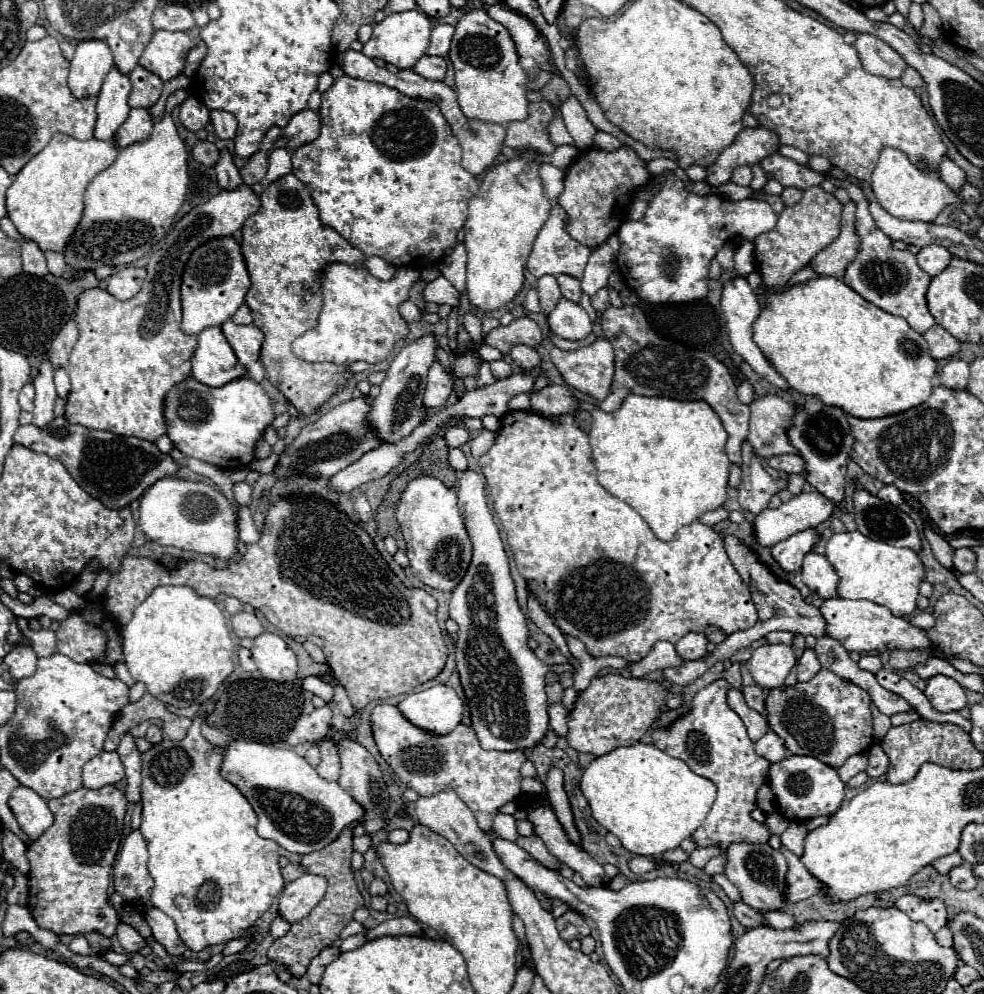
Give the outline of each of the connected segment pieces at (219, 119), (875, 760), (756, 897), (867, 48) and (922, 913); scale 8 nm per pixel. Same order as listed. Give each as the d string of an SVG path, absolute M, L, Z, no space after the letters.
M213 110L211 112L211 126L215 130L215 136L219 140L233 140L235 132L237 132L237 120L233 114L229 112L221 112L221 110Z
M875 744L871 750L869 750L869 766L867 766L867 774L871 776L871 778L879 778L879 776L883 776L885 772L887 772L887 768L889 768L889 758L887 758L887 754L883 752L883 748L879 746L879 744Z
M737 842L727 848L727 862L725 862L725 876L737 886L741 900L755 908L757 912L769 912L769 910L779 910L785 906L785 872L787 872L787 862L783 854L769 844L747 844L747 842Z
M857 34L855 48L859 52L861 64L867 72L883 78L901 78L907 68L905 60L881 38L873 34Z
M907 894L907 896L901 896L893 906L903 910L911 920L923 922L931 932L939 932L943 926L947 926L947 920L949 920L945 904L939 898L923 900L919 896Z

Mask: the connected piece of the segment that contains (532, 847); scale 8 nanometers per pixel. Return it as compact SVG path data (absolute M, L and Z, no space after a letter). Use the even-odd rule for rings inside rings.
M519 836L517 838L517 844L523 848L523 850L527 850L537 862L541 862L543 866L549 866L549 868L553 868L553 870L557 870L559 868L559 860L555 858L555 856L551 856L549 854L549 850L545 848L545 844L543 844L543 840L539 838L539 836Z

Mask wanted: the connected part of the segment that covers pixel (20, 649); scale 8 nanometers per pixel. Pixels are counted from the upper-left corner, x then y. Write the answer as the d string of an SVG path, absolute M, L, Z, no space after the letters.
M17 644L7 656L5 656L5 664L9 666L9 672L13 676L13 682L33 676L35 674L35 666L37 666L37 654L33 652L31 644Z

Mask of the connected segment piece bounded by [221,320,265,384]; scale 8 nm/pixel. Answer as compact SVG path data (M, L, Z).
M227 320L223 326L221 326L227 342L231 344L239 364L247 370L247 376L261 384L263 378L265 378L265 368L263 364L259 362L259 350L261 350L261 342L263 342L263 332L255 326L255 324L249 324L249 326L239 326L231 320Z

